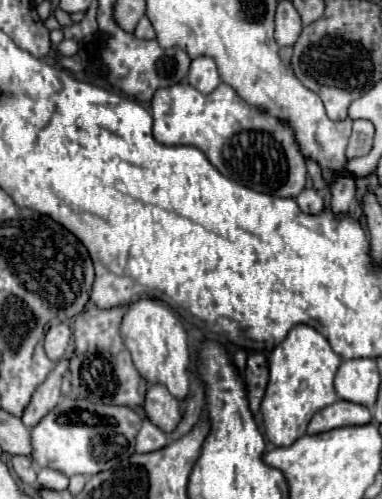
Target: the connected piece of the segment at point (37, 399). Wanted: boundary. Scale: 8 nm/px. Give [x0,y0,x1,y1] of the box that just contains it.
[23,358,69,428]

